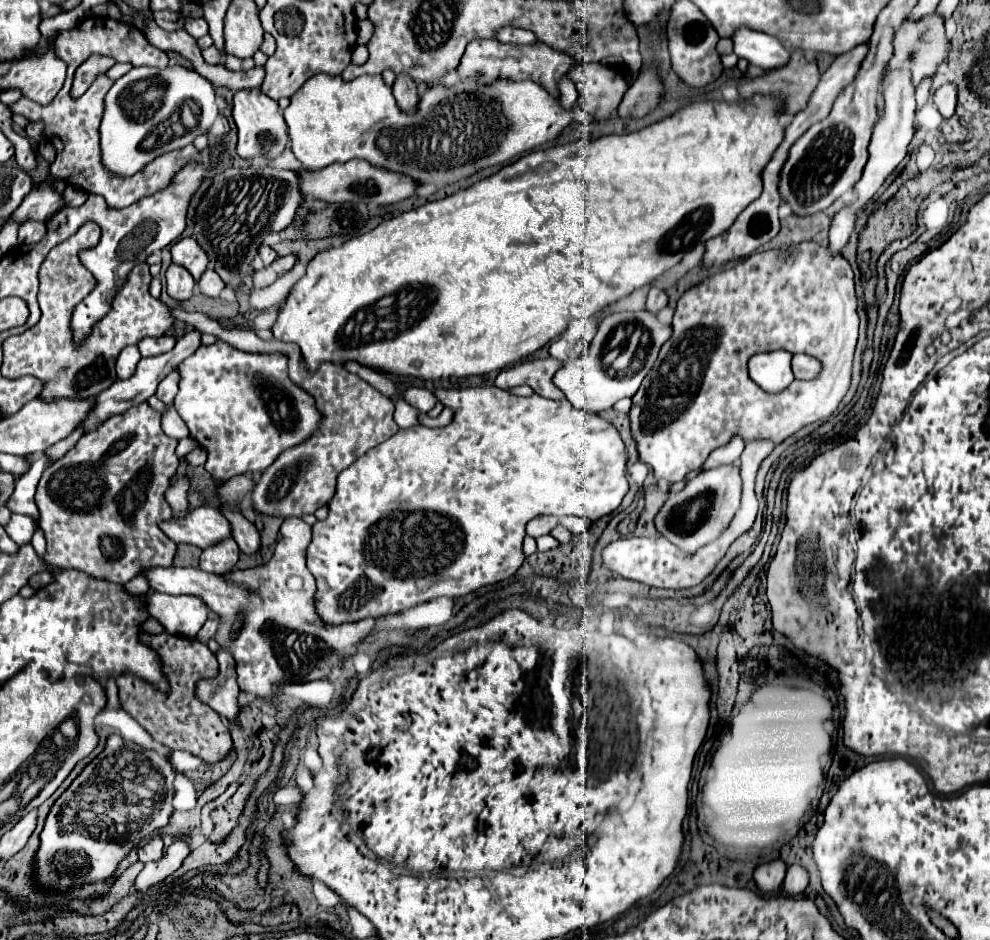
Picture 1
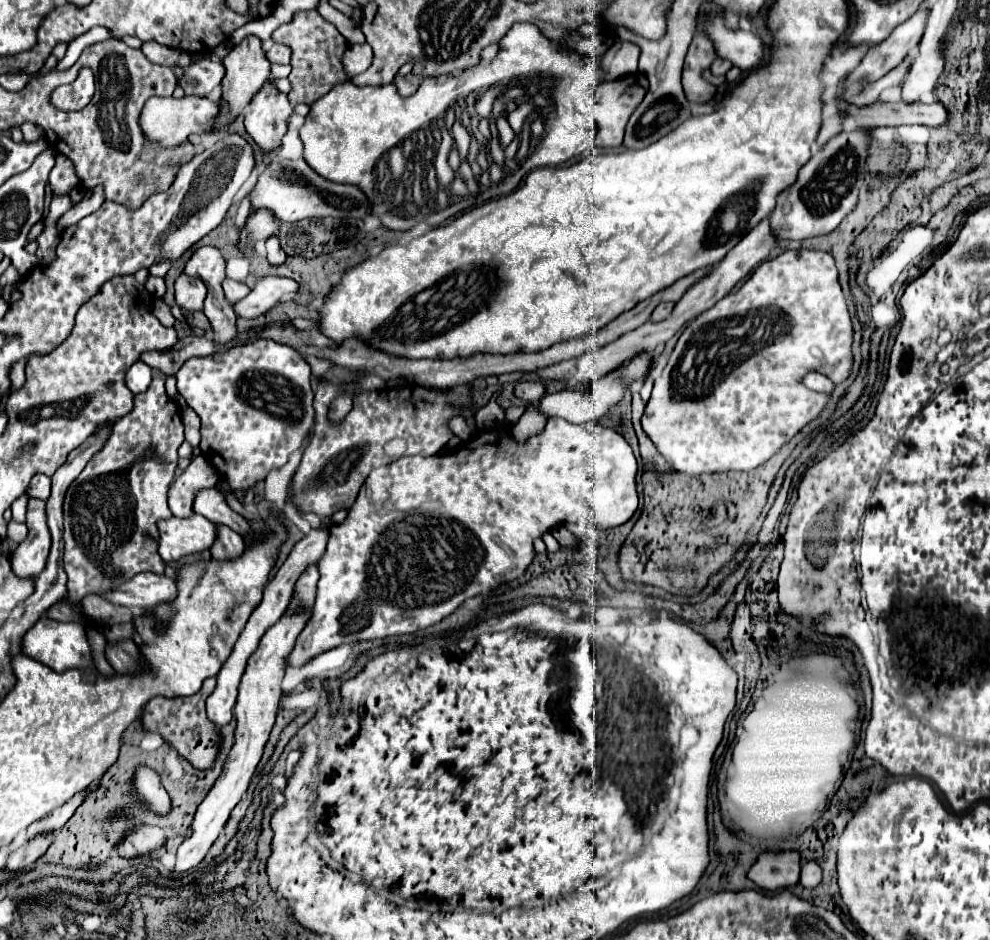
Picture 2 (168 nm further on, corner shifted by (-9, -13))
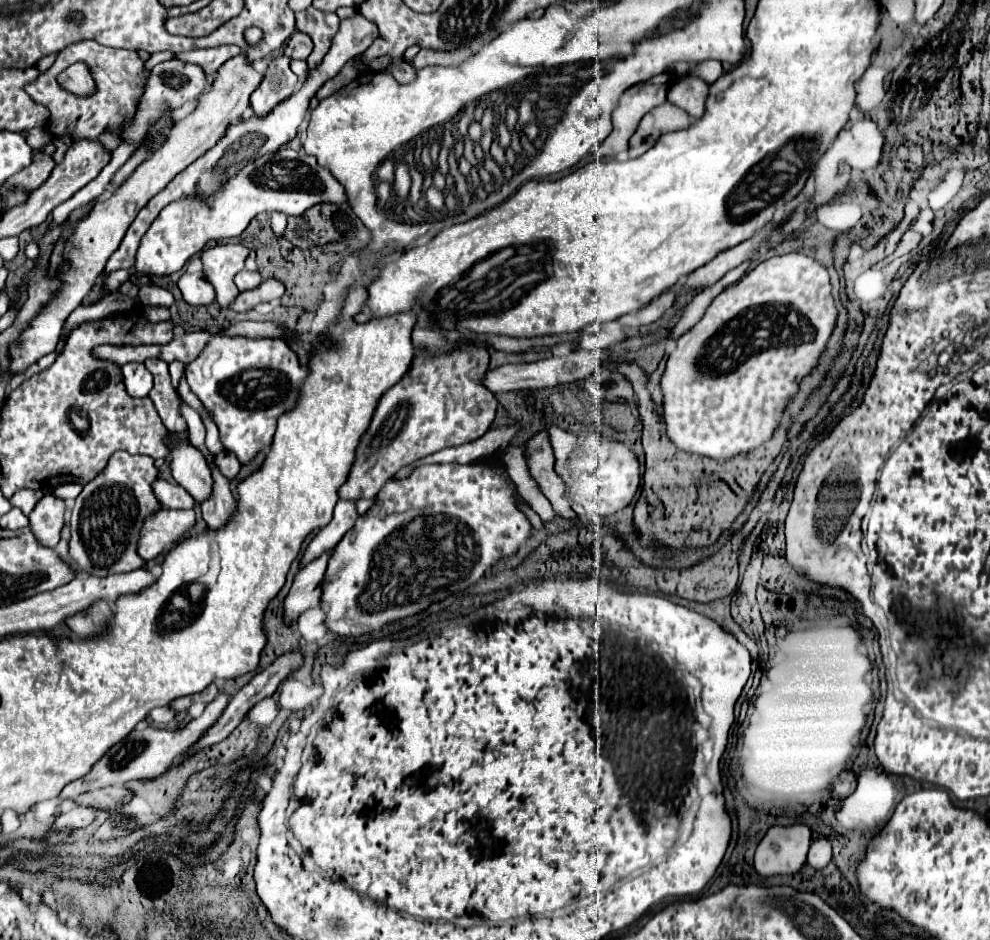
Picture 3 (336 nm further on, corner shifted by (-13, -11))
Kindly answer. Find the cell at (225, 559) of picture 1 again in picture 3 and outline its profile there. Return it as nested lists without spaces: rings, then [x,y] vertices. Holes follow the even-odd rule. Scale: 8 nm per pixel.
[[[212,461],[212,479],[214,479],[214,489],[212,489],[212,497],[206,499],[202,503],[202,517],[208,523],[208,527],[222,527],[228,517],[234,513],[236,501],[230,493],[230,483],[228,479],[220,473],[220,469],[216,467],[216,463]]]

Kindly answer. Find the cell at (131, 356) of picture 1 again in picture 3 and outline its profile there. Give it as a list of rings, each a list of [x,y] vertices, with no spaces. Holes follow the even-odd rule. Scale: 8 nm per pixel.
[[[128,363],[122,367],[124,387],[132,397],[146,397],[152,389],[152,375],[142,363]]]

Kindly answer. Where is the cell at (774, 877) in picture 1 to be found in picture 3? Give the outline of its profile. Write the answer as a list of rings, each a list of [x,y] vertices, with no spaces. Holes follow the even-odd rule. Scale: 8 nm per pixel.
[[[774,825],[768,829],[756,849],[754,867],[760,875],[796,873],[806,863],[810,843],[812,831],[808,825]]]

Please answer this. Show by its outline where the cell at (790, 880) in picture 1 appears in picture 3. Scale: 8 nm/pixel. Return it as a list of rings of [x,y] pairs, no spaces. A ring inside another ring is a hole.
[[[814,839],[808,851],[808,865],[816,869],[824,869],[832,859],[832,845],[828,839]]]

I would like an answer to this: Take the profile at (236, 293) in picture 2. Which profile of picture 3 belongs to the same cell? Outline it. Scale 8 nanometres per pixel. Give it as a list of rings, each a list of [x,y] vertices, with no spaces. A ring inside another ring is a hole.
[[[242,269],[242,271],[236,275],[236,279],[234,279],[234,283],[236,283],[236,287],[238,287],[240,291],[254,289],[254,287],[258,287],[260,281],[262,281],[260,273],[258,273],[258,271],[248,271],[248,269]]]

